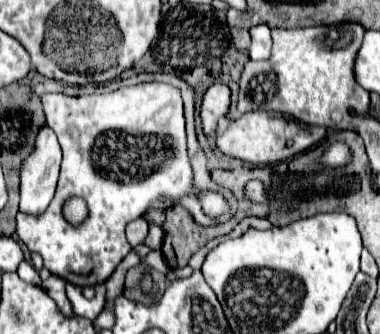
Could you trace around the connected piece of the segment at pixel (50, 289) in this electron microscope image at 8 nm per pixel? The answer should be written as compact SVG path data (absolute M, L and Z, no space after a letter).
M49 276L47 280L43 280L43 284L41 284L45 290L47 290L47 294L57 302L57 306L59 306L59 310L61 312L65 312L67 316L73 316L73 312L71 312L71 302L67 300L67 296L65 296L65 280L63 278L57 278L57 276Z

